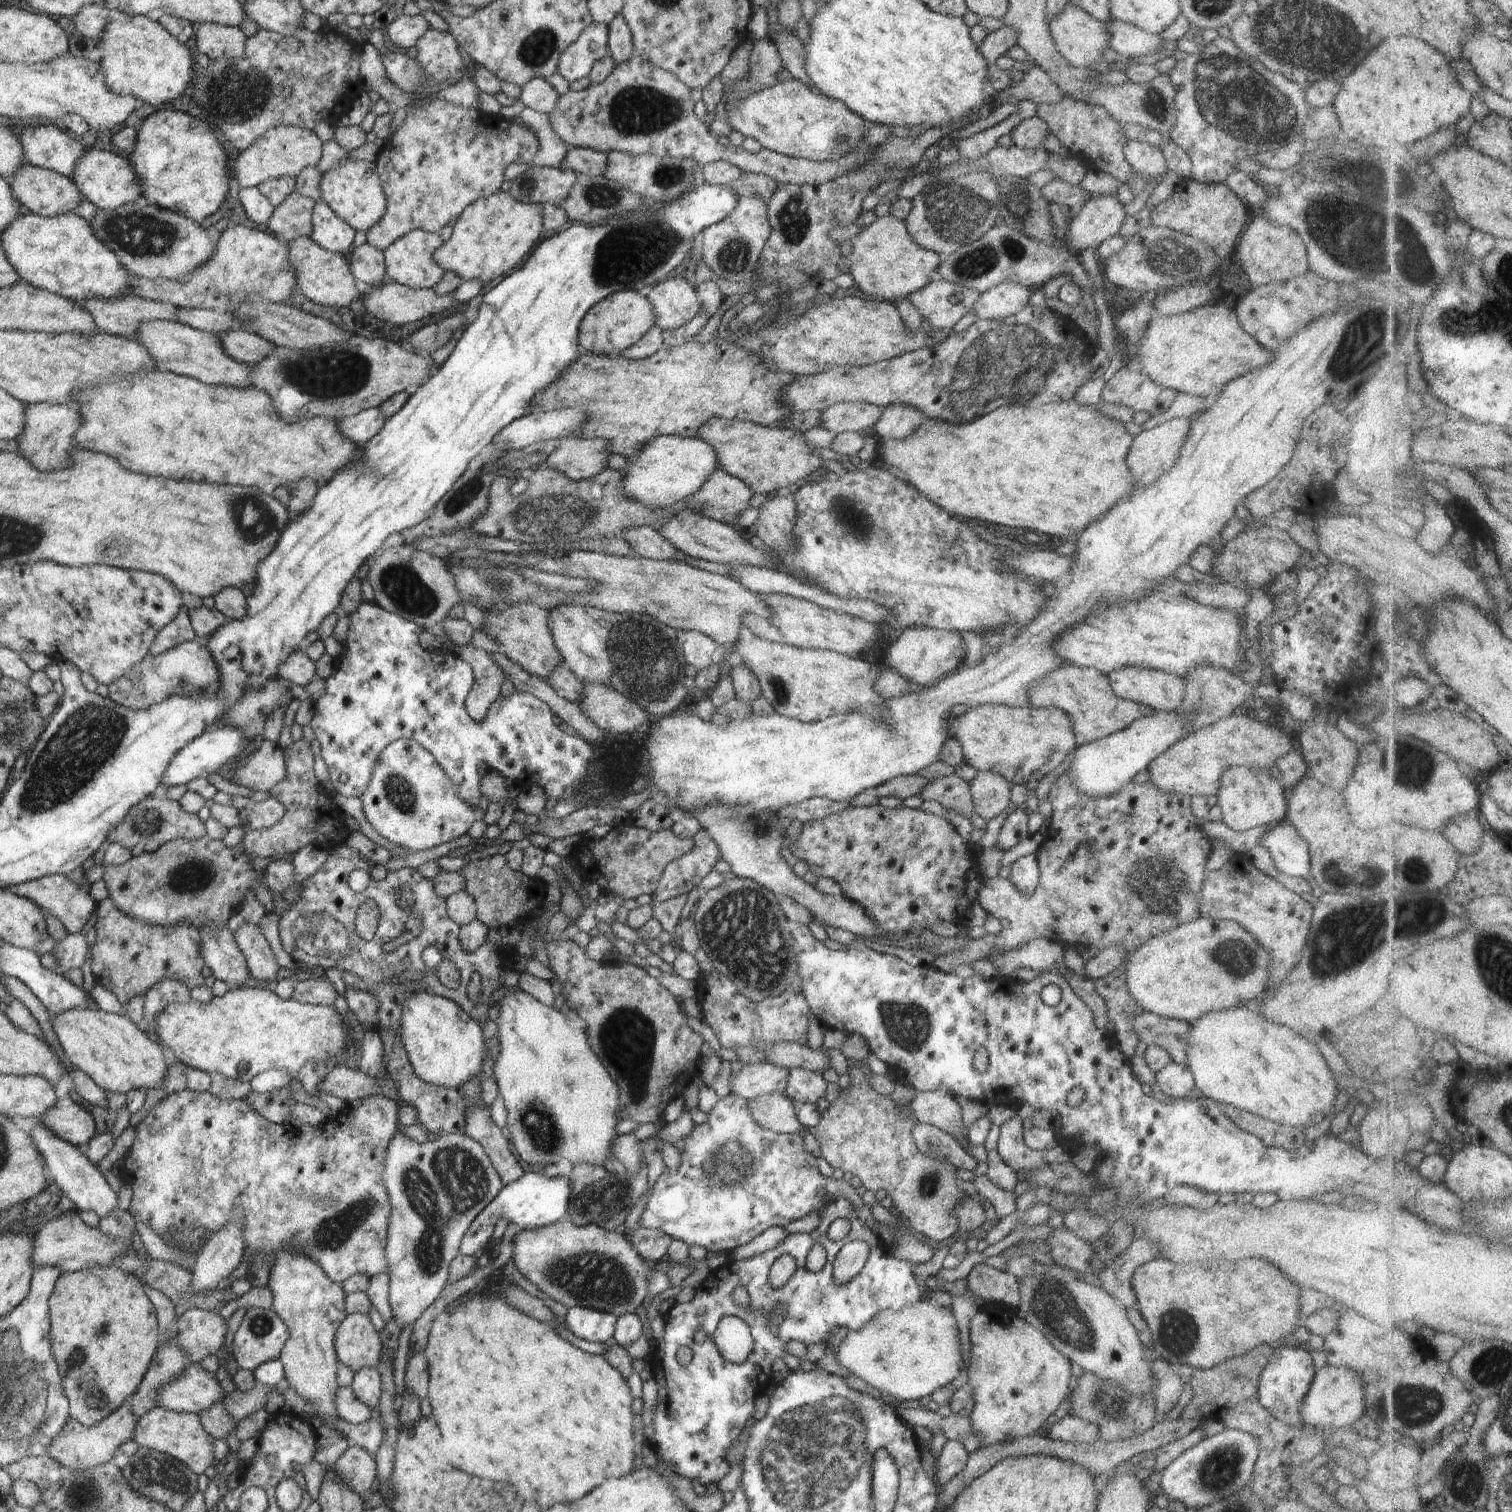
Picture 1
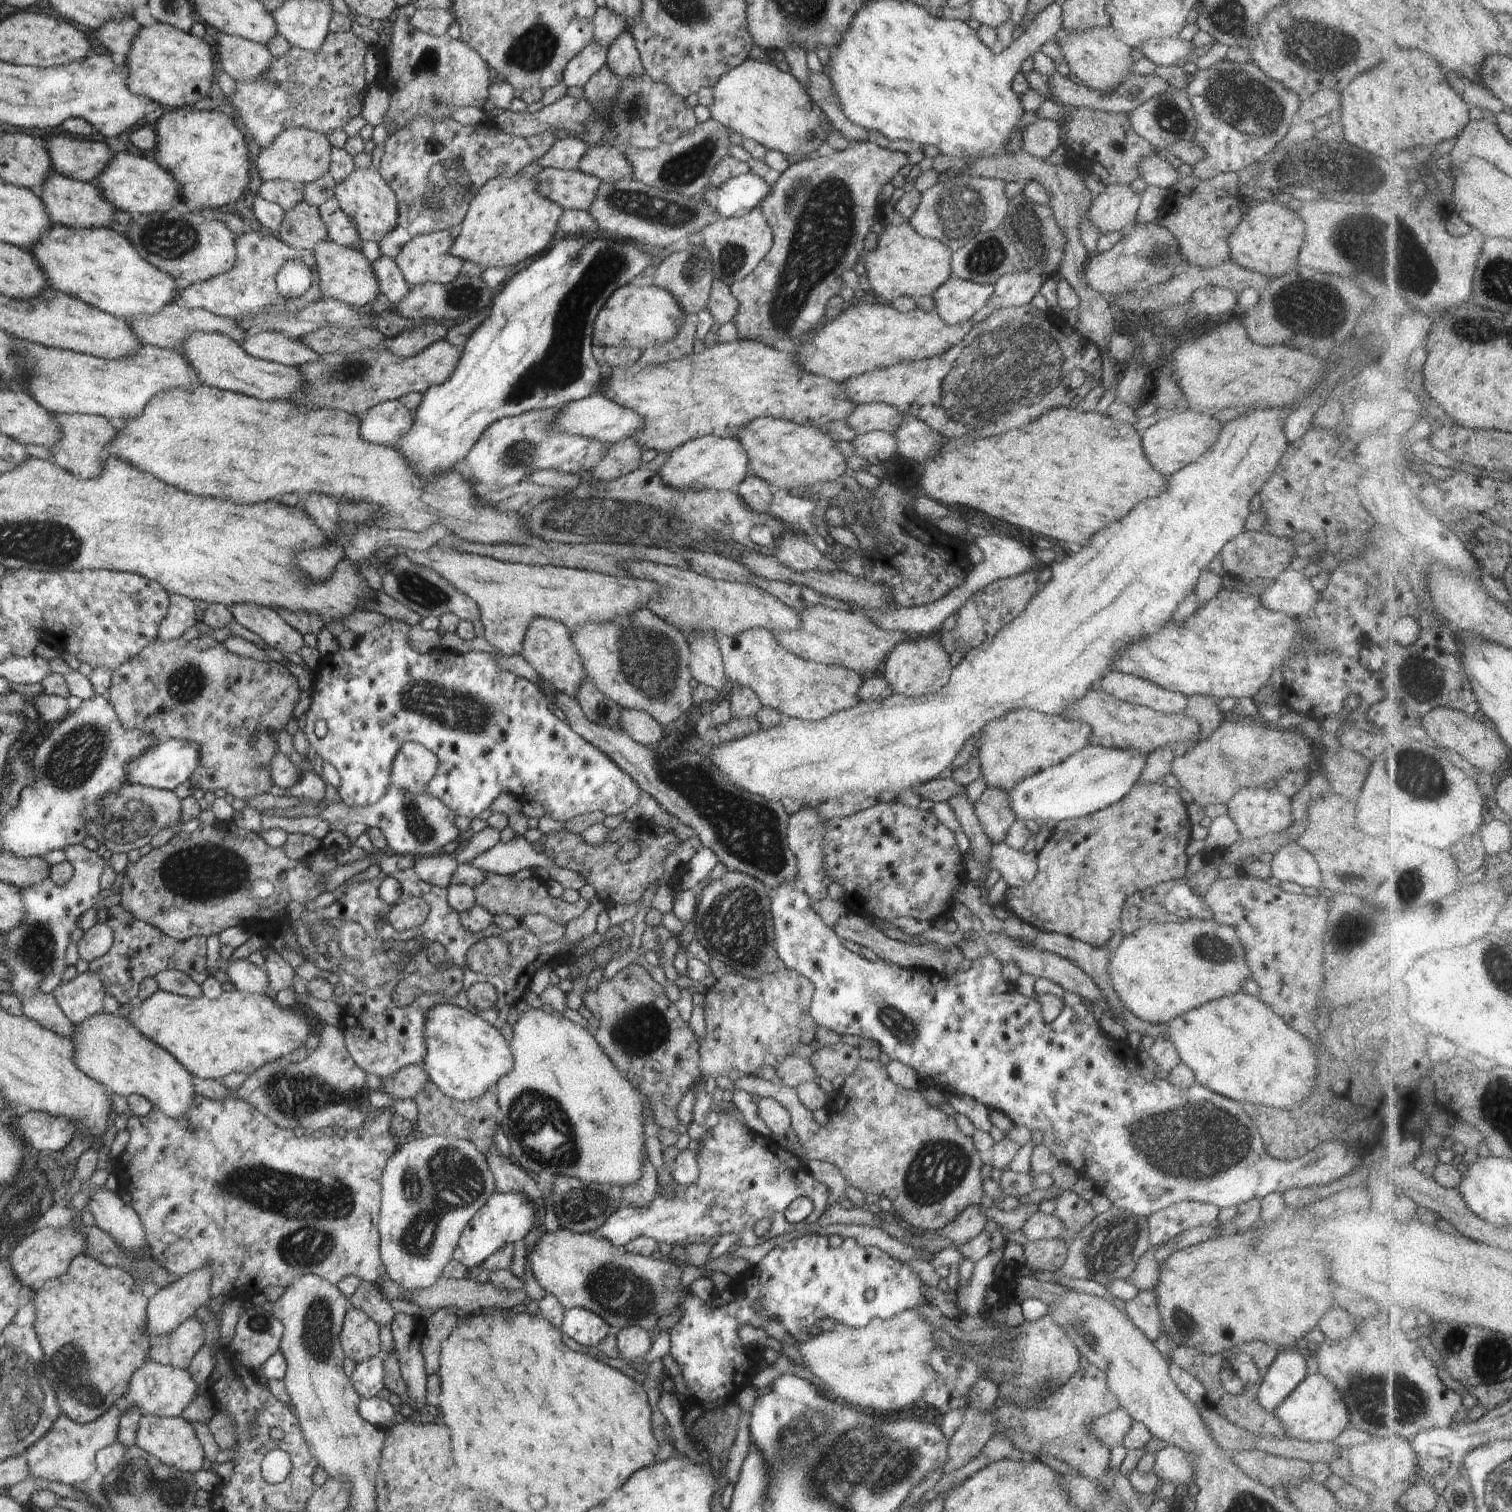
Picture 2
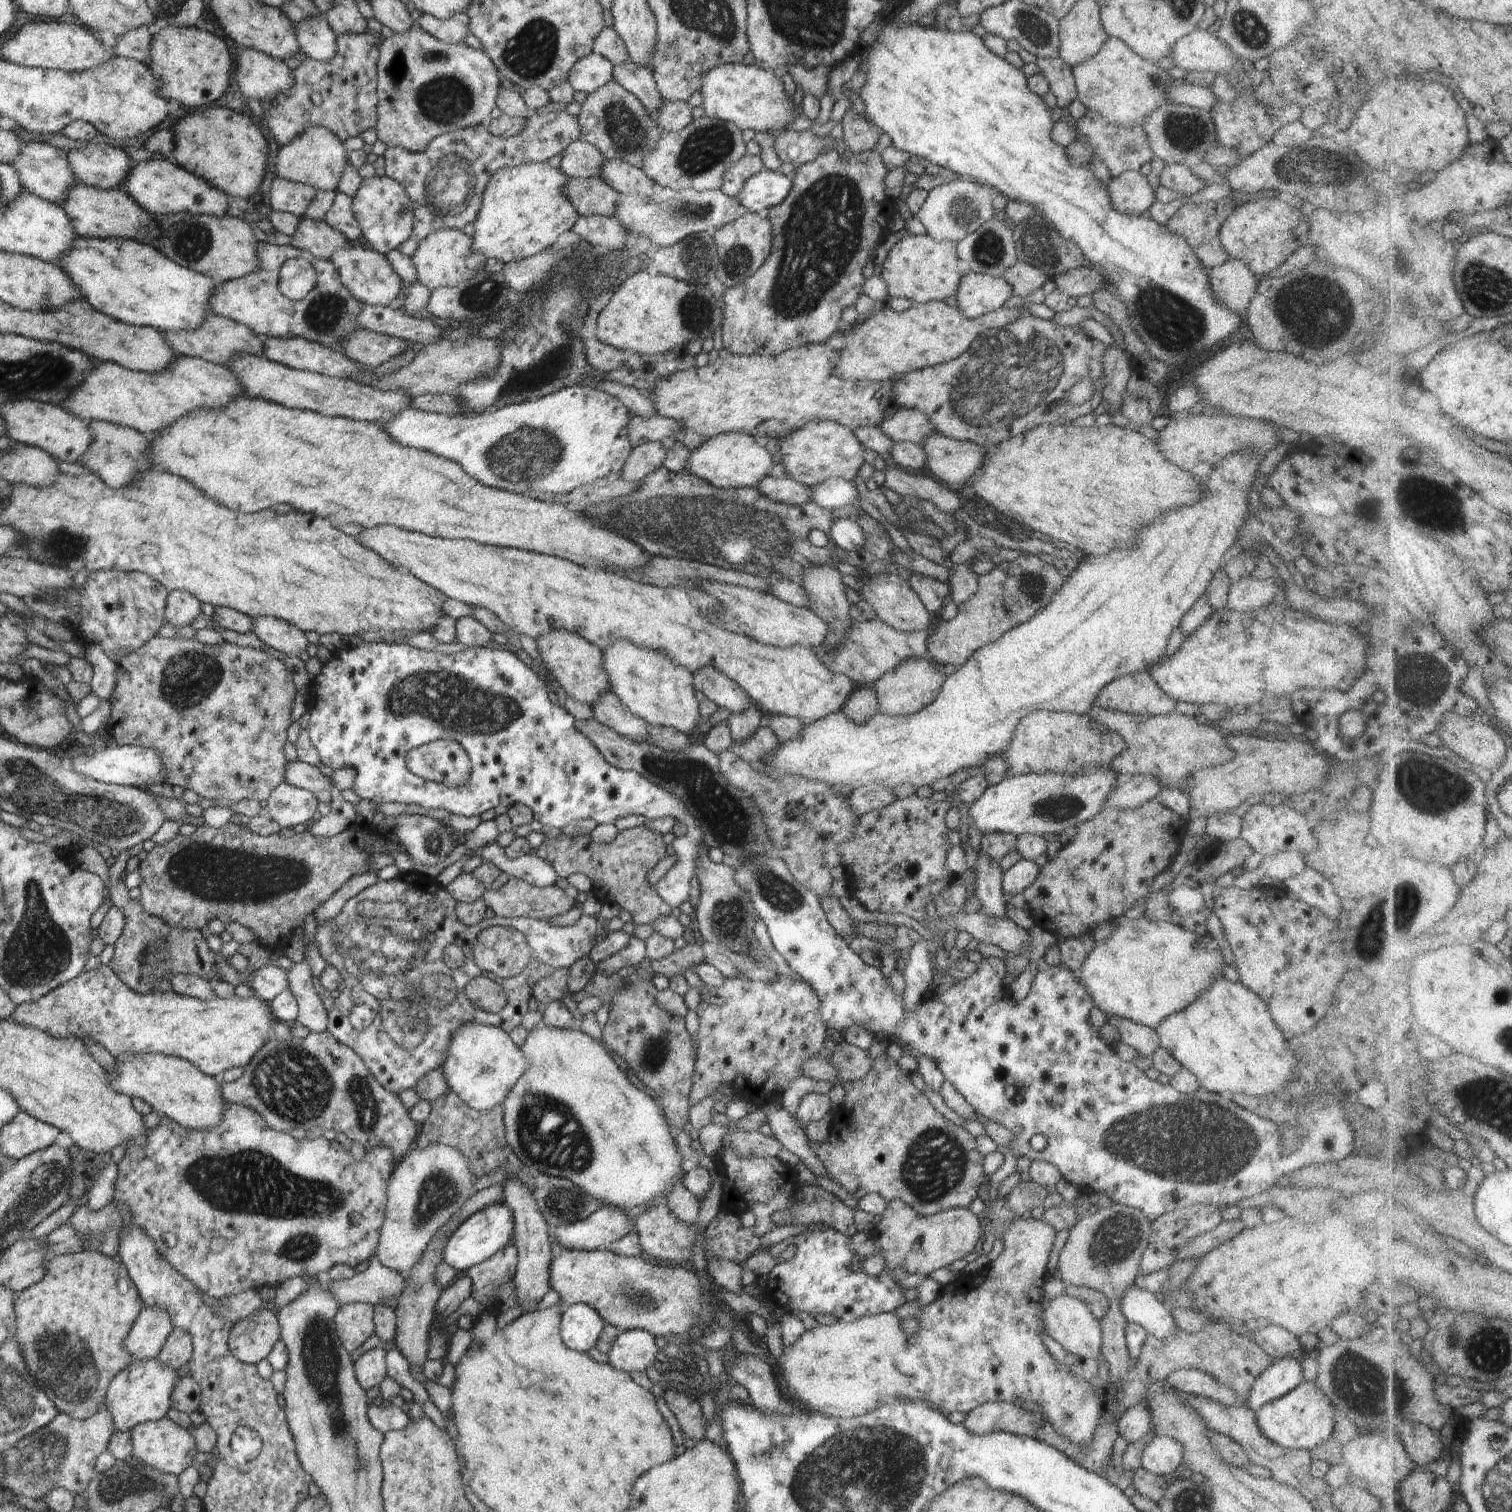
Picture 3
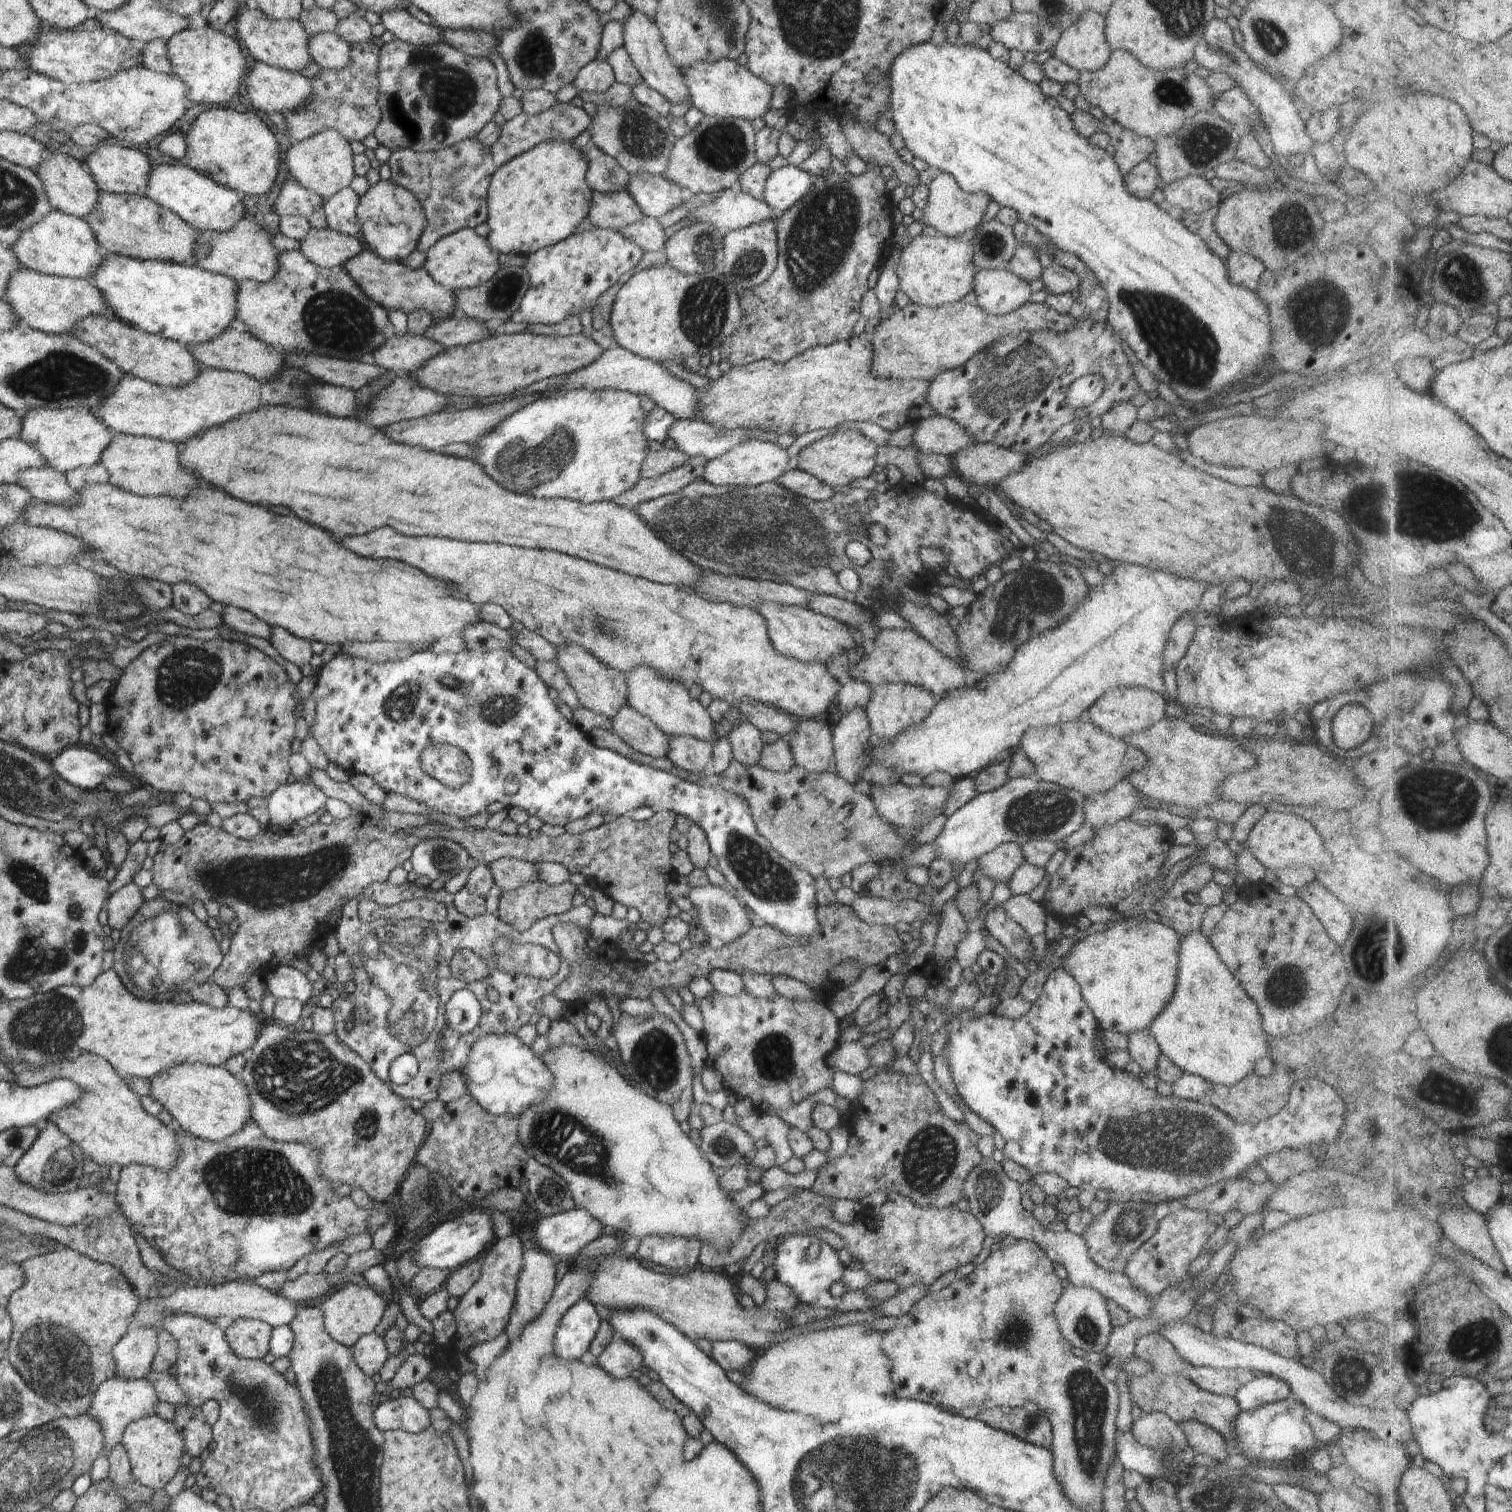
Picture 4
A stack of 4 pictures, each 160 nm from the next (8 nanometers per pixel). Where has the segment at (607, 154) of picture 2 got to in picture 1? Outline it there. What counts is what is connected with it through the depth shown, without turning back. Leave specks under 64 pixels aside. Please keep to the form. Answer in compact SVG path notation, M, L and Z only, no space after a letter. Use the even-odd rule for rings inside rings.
M570 147L559 167L575 173L600 176L603 174L606 165L607 156L605 153L591 148Z

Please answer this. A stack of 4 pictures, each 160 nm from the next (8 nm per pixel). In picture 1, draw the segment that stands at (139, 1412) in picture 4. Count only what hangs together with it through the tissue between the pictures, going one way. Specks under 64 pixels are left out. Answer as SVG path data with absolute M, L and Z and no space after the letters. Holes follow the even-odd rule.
M190 1363L184 1372L159 1391L159 1406L199 1415L213 1404L224 1406L224 1398L215 1375L200 1363Z

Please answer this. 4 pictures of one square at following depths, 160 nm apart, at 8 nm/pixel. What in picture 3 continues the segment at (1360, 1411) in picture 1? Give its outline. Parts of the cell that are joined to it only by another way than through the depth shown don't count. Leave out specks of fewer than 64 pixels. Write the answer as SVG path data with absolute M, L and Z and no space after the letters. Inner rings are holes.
M1304 1380L1288 1394L1255 1411L1255 1417L1260 1430L1278 1446L1295 1451L1310 1451L1333 1438L1334 1408L1314 1381Z

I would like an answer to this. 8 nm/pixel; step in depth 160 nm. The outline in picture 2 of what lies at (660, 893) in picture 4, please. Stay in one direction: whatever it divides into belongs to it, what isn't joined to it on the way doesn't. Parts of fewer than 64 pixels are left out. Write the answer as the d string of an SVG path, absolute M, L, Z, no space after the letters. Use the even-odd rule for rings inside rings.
M623 820L618 827L610 830L609 837L606 837L601 845L588 844L580 835L566 830L550 832L547 836L545 834L540 843L546 844L547 850L544 854L547 854L557 867L580 873L586 883L594 886L596 897L611 907L615 904L626 906L640 902L648 886L664 876L664 861L681 842L672 832L664 836L652 834L647 822L643 820ZM630 840L640 844L640 853L630 862L622 863L616 857L616 852Z

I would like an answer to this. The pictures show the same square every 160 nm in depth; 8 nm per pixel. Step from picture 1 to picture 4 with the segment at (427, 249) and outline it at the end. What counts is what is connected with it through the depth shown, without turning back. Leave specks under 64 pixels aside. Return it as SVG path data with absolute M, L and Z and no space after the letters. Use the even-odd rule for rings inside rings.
M460 229L446 235L437 240L425 253L424 270L436 284L451 291L480 286L500 270L500 252L494 250L484 237L476 234L474 229Z

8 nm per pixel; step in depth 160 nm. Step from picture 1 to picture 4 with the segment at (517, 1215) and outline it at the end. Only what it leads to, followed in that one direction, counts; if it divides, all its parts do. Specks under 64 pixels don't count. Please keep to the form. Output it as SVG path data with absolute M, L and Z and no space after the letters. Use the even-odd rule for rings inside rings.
M488 1210L464 1212L453 1220L440 1220L436 1228L432 1226L425 1235L413 1248L415 1263L418 1263L421 1268L432 1267L455 1271L483 1254L486 1246L494 1240L492 1215Z

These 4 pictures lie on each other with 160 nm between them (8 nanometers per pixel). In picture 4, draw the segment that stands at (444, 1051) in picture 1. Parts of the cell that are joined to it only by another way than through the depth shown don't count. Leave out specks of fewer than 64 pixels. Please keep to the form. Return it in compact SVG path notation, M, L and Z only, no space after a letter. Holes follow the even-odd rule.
M488 1033L469 1048L466 1064L458 1071L470 1096L490 1114L518 1116L529 1104L540 1102L551 1089L553 1076L529 1046L515 1034Z

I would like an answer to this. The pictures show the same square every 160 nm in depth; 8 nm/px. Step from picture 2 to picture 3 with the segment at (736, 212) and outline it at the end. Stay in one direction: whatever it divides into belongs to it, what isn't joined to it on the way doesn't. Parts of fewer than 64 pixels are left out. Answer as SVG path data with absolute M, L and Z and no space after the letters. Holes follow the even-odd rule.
M779 170L757 172L744 182L743 189L734 197L751 213L764 214L771 206L783 201L792 188L791 177Z

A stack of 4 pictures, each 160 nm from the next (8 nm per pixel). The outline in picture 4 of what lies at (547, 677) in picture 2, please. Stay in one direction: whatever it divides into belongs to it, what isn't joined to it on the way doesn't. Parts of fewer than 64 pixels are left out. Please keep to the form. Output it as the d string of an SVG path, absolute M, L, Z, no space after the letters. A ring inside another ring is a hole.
M570 643L561 647L556 647L556 664L562 668L566 674L568 684L572 686L579 700L578 704L584 708L593 710L599 715L610 719L616 714L616 711L627 704L627 684L625 674L613 669L611 666L600 662L591 652L585 650L583 646L576 643Z

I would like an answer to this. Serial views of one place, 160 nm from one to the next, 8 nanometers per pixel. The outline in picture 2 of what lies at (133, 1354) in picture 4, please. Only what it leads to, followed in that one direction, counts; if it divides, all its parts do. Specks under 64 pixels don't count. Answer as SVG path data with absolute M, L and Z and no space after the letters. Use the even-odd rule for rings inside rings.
M202 1267L190 1272L189 1275L174 1277L171 1283L160 1287L147 1304L147 1329L149 1340L162 1333L172 1332L184 1321L195 1316L197 1310L209 1300L210 1283L213 1272L208 1267Z

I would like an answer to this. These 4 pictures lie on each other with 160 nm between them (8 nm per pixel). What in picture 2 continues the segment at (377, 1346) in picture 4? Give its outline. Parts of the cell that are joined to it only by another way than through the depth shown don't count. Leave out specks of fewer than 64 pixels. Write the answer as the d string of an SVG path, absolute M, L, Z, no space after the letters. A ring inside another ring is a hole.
M382 1355L359 1362L350 1377L353 1387L362 1399L378 1397L378 1392L385 1388Z

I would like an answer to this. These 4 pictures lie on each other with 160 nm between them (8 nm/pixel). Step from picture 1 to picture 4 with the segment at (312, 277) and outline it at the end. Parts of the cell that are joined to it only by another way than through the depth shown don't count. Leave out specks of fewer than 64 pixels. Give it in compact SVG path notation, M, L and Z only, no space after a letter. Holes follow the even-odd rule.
M363 250L360 254L347 260L343 267L357 282L362 292L386 310L402 310L408 314L412 309L427 310L433 316L433 322L448 319L457 311L453 292L436 284L432 277L421 267L411 270L401 261L389 261L380 258L374 251Z

